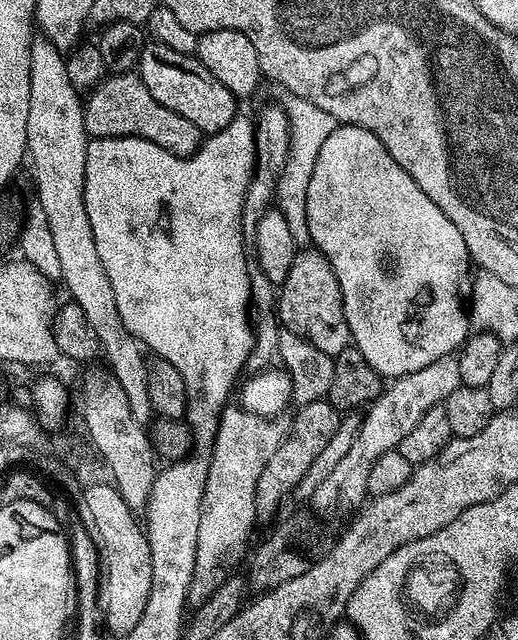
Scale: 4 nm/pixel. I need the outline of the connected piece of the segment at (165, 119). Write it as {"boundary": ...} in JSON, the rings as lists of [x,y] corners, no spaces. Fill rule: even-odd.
{"boundary":[[[110,73],[94,90],[88,91],[84,99],[85,131],[90,139],[95,138],[142,138],[151,144],[159,144],[167,152],[180,158],[190,158],[203,141],[203,131],[195,128],[191,120],[183,120],[179,112],[163,108],[147,84],[143,84],[140,73]]]}

